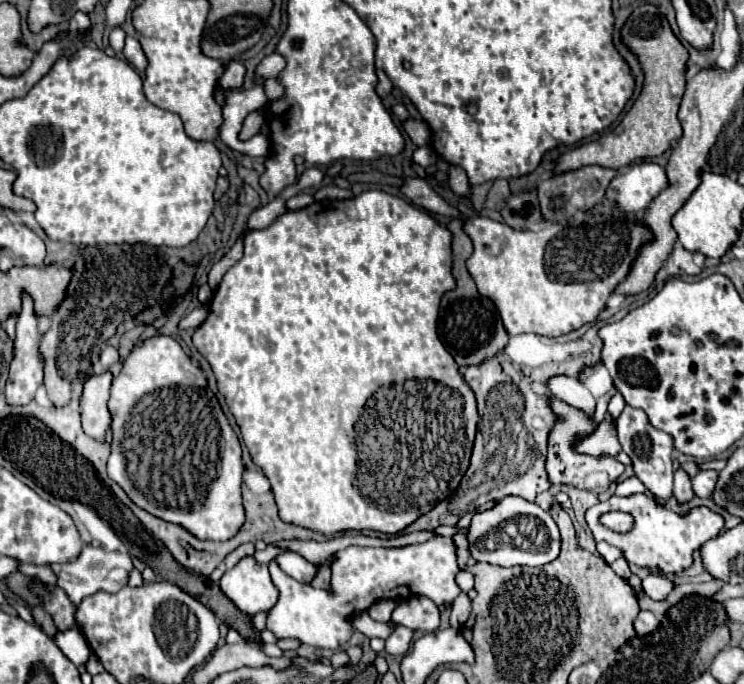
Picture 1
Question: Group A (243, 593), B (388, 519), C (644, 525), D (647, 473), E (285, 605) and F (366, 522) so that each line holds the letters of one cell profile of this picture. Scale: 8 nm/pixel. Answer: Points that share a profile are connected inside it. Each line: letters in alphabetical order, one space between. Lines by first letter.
A
B F
C
D
E

